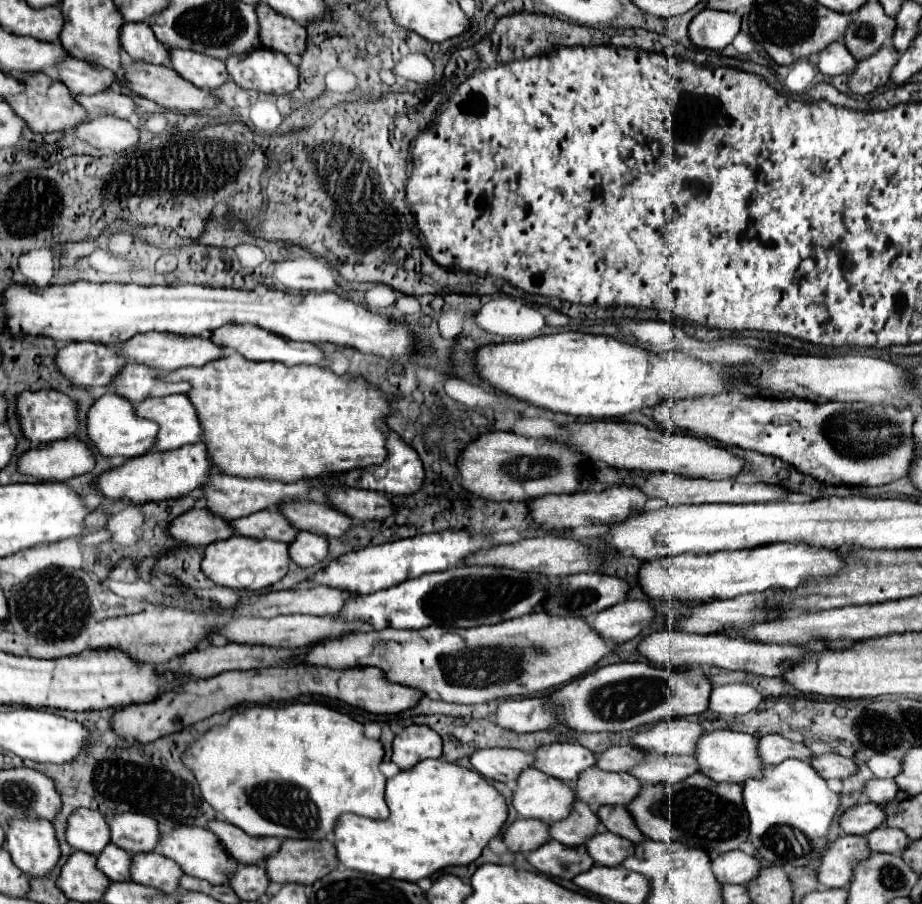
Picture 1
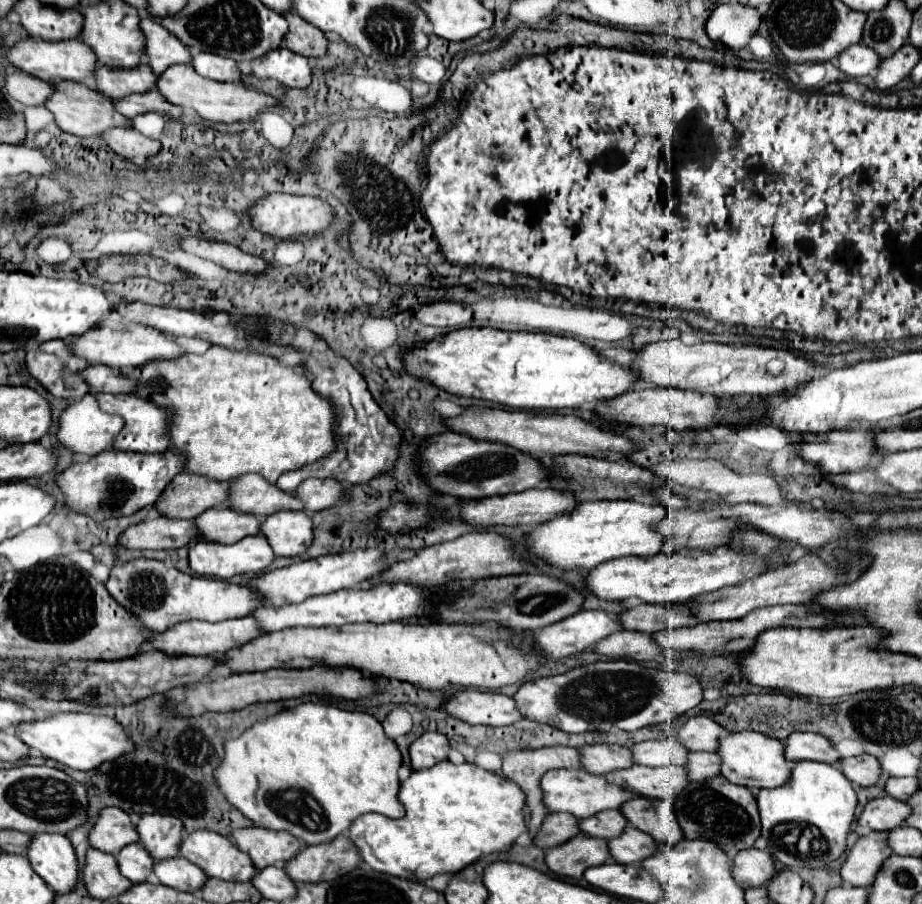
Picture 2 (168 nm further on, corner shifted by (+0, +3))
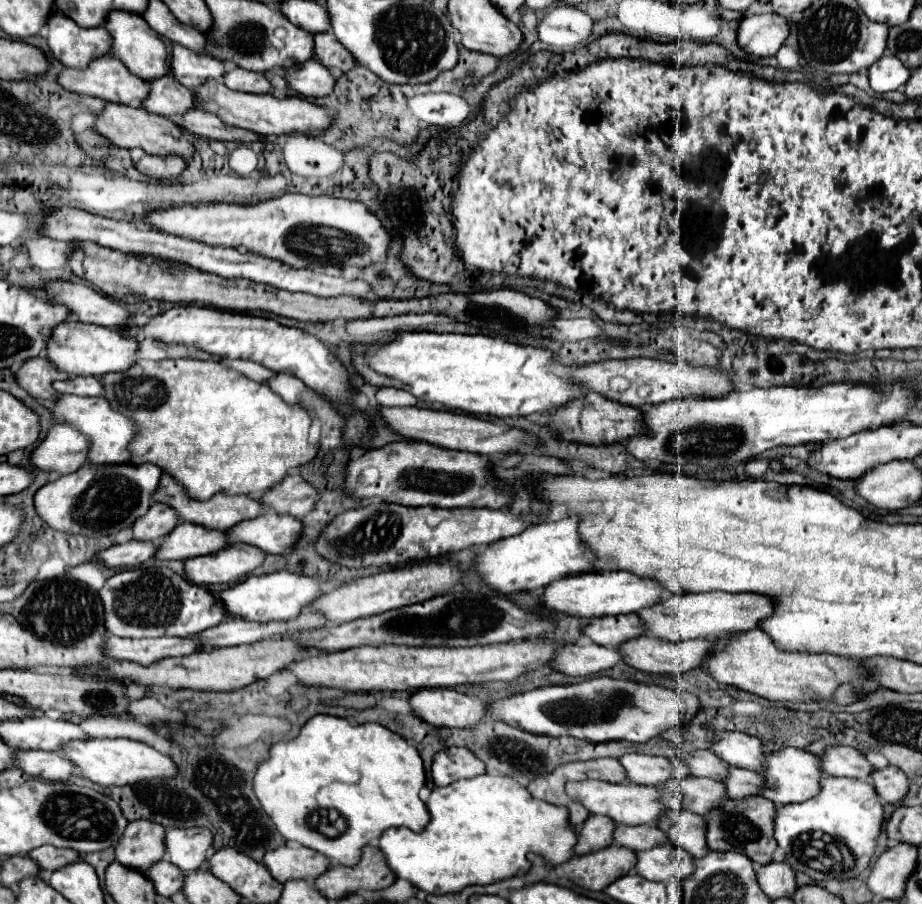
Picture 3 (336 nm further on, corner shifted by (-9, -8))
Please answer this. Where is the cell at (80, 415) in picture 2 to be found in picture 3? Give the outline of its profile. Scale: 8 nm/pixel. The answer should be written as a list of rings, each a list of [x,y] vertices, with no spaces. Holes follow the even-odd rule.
[[[54,424],[46,438],[30,452],[28,460],[36,470],[72,474],[88,456],[88,438],[66,424]]]

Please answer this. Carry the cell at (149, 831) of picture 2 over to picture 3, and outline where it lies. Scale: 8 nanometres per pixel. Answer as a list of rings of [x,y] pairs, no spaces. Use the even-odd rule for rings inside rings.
[[[168,828],[166,830],[166,854],[172,864],[182,872],[200,868],[212,846],[212,832],[208,828]]]

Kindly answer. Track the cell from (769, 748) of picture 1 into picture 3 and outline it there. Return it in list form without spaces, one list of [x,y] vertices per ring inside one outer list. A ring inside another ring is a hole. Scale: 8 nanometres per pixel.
[[[834,746],[826,748],[826,754],[820,756],[822,770],[830,776],[848,776],[868,780],[874,766],[866,760],[866,756],[850,746]]]

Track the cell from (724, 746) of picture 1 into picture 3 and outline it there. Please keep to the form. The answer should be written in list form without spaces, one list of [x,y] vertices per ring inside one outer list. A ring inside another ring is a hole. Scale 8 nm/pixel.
[[[784,748],[780,752],[768,754],[766,758],[766,770],[762,772],[766,778],[766,786],[762,796],[770,798],[774,804],[792,804],[792,802],[804,802],[820,792],[820,780],[824,778],[824,772],[820,768],[820,758],[798,748]]]

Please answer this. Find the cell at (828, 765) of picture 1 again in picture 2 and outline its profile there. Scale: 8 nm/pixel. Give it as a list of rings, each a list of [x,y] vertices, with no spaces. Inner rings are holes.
[[[857,755],[857,757],[839,759],[839,769],[851,783],[861,787],[875,785],[881,775],[881,767],[873,755]]]

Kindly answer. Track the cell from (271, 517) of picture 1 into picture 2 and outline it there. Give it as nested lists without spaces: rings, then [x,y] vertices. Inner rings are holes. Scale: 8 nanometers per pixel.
[[[229,505],[219,509],[209,509],[207,513],[195,519],[199,531],[209,541],[219,543],[235,543],[247,535],[261,533],[261,519],[249,513],[241,513]]]

